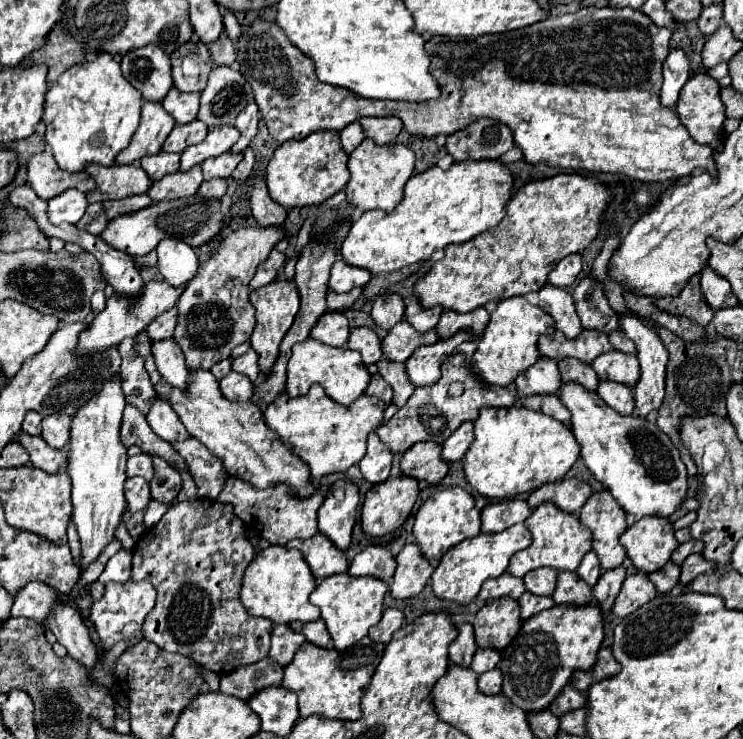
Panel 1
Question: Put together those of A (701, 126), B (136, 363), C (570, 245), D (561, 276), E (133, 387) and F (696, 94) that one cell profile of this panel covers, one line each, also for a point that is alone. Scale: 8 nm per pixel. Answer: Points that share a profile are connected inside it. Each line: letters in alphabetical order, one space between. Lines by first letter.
A F
B E
C
D

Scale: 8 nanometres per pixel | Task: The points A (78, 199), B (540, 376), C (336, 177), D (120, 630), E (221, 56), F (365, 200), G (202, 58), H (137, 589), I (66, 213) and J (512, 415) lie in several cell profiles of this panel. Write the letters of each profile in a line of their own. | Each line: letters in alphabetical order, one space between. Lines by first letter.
A I
B
C
D H
E
F
G
J

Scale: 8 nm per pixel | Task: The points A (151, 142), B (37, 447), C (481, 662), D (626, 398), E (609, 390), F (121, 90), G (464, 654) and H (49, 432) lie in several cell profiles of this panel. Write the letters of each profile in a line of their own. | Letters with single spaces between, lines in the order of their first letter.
A
B
C
D E
F
G
H

